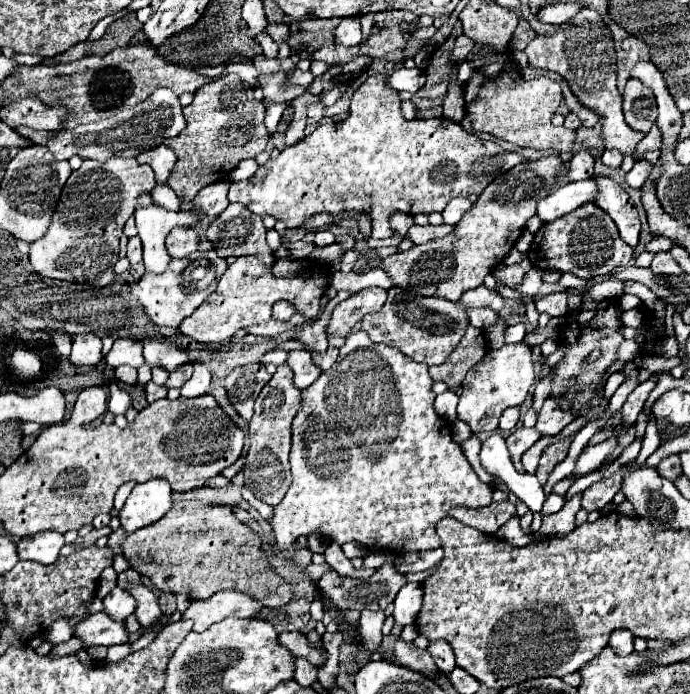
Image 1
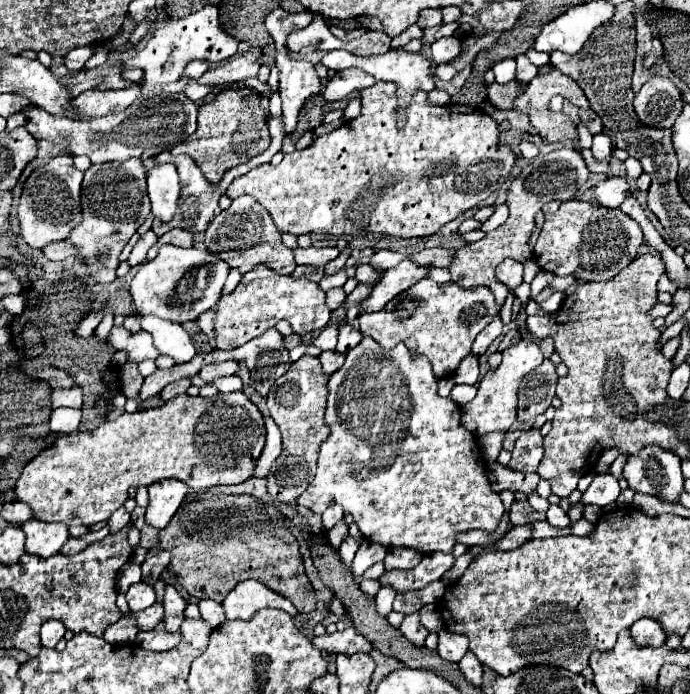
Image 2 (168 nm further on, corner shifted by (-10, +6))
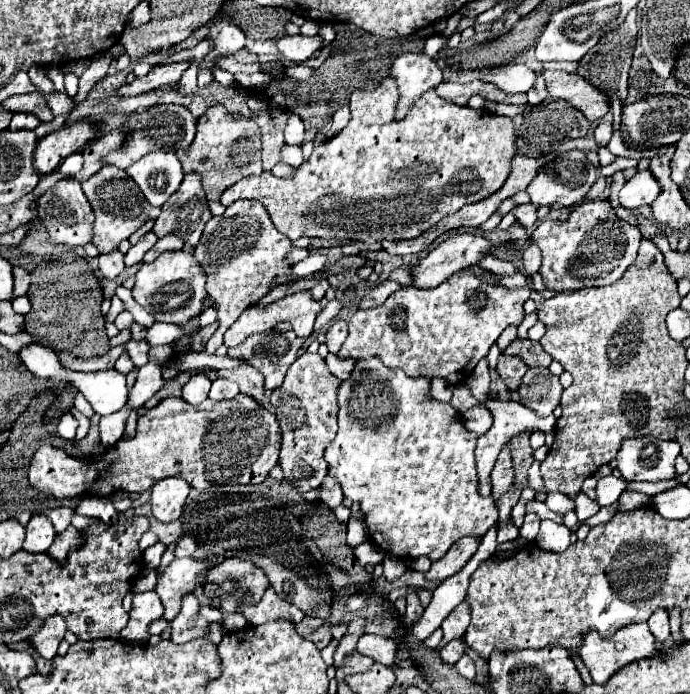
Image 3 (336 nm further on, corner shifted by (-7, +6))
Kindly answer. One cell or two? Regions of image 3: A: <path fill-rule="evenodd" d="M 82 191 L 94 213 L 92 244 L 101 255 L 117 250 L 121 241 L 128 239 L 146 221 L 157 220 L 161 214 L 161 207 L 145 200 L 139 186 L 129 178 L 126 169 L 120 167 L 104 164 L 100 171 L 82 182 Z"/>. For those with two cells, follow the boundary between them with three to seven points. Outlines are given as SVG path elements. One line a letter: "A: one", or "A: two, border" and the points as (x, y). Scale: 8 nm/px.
A: one

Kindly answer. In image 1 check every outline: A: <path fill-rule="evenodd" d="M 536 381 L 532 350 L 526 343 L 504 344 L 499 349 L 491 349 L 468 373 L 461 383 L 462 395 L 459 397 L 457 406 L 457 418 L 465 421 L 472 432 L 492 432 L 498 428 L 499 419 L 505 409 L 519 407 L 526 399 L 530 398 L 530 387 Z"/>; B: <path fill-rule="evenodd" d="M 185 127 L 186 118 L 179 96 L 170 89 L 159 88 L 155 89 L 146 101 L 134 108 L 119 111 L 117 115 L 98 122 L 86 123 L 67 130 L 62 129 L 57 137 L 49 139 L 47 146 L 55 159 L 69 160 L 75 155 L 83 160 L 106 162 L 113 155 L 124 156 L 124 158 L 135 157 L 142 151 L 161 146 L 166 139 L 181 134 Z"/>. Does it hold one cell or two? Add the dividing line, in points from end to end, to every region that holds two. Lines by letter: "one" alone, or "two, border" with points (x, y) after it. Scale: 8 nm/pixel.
A: one
B: one

